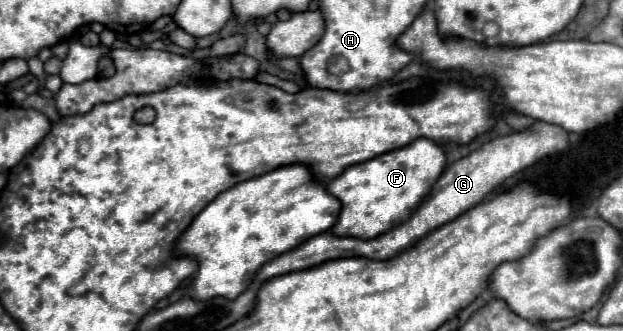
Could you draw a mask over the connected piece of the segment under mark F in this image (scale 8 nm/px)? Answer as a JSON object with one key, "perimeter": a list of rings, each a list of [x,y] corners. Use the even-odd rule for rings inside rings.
{"perimeter":[[[418,138],[404,148],[386,152],[368,162],[348,166],[326,186],[326,190],[342,202],[342,210],[330,232],[342,238],[354,236],[370,240],[398,226],[430,192],[432,184],[444,170],[444,162],[446,156],[442,146],[428,138]]]}

